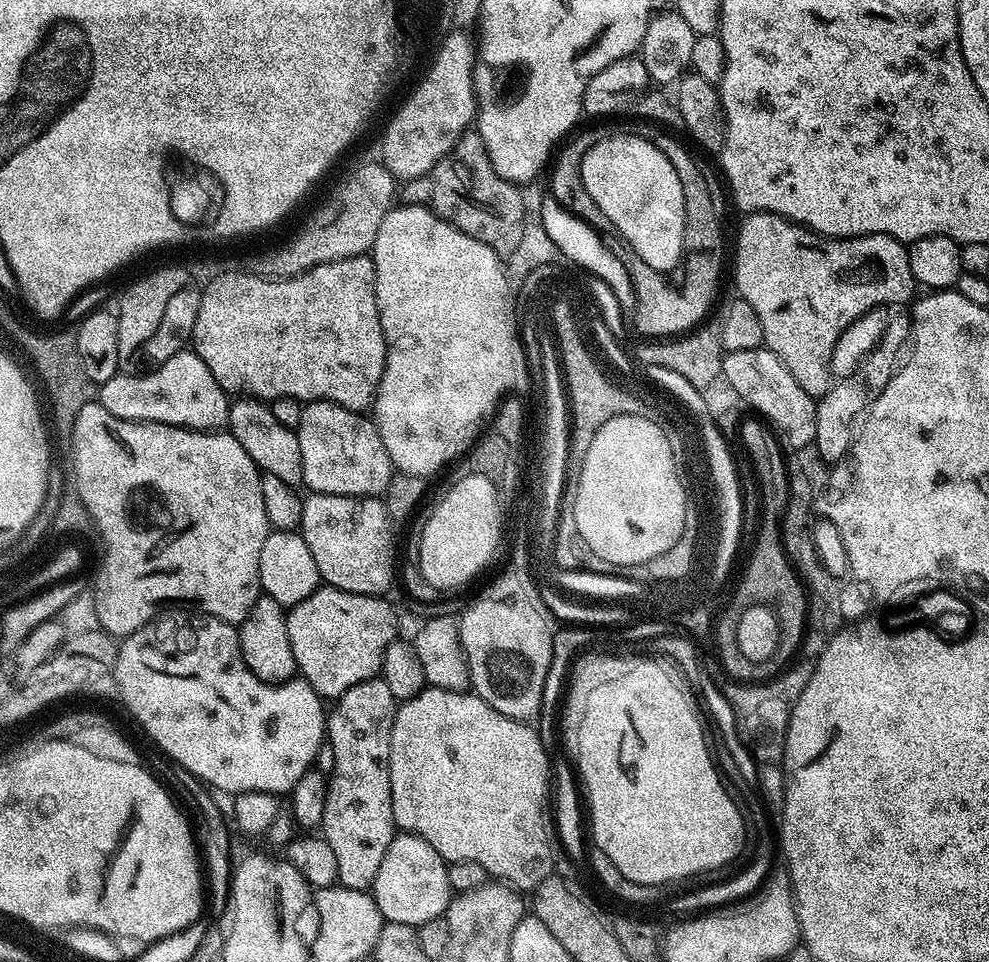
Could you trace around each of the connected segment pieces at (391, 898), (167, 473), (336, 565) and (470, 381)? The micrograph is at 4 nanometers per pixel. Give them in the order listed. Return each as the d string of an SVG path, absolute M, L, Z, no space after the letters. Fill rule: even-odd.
M400 832L390 842L382 866L378 866L378 878L370 889L376 905L387 922L402 922L418 926L448 911L450 889L448 887L448 864L430 846L430 842L413 832Z
M99 402L86 403L80 410L76 419L71 421L72 428L72 466L76 471L75 491L79 493L82 503L89 514L95 531L104 543L104 565L96 576L97 622L103 631L113 638L123 638L134 634L144 624L155 620L161 611L160 604L164 606L195 606L206 616L216 616L219 620L238 626L250 614L254 602L262 594L260 587L260 571L258 558L262 558L262 546L266 542L270 525L266 518L266 506L262 503L262 475L256 463L242 450L238 438L234 438L227 430L197 430L194 428L179 428L173 424L159 424L149 420L127 420L110 414Z
M321 492L309 495L304 502L302 522L298 531L304 537L306 546L310 546L310 554L314 554L314 562L320 571L321 581L327 587L337 588L343 592L362 594L363 596L384 596L387 593L387 588L392 584L392 531L394 531L394 525L388 518L388 511L384 509L383 499L370 496L331 496L330 494L322 494Z
M404 204L393 206L386 214L386 218L382 218L382 226L378 226L378 238L374 238L370 255L376 267L376 301L388 347L386 366L370 412L375 419L378 434L382 438L382 446L386 446L386 454L390 454L393 469L405 476L431 478L447 460L455 461L463 457L472 448L477 437L481 435L482 429L472 420L478 416L478 406L480 406L484 388L486 392L492 392L492 388L498 388L505 394L511 393L513 391L511 388L527 386L530 371L524 366L522 350L517 348L516 339L513 337L508 292L505 291L504 280L501 280L500 269L496 267L496 259L493 257L493 250L490 250L490 246L470 238L470 234L458 230L453 224L446 223L441 216L436 215L432 209L422 204Z

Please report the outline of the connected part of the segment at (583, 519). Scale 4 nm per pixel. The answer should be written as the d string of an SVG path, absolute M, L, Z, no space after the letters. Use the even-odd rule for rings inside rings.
M640 415L610 418L606 426L594 434L594 442L590 442L590 450L586 450L574 504L575 521L582 538L586 538L586 546L590 546L598 558L606 558L613 566L621 564L624 568L631 564L639 566L650 558L658 558L658 554L666 554L666 550L678 542L686 517L686 498L665 429Z

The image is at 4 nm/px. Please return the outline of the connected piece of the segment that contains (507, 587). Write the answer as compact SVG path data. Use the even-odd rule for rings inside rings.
M508 572L503 580L489 579L489 584L485 586L480 592L480 597L465 610L464 613L459 613L460 622L460 641L464 647L464 657L468 660L468 679L470 681L470 688L477 696L481 696L490 706L494 706L494 710L498 710L498 714L506 714L515 720L522 720L525 722L532 722L540 715L540 707L542 706L542 694L546 686L546 674L550 670L550 662L552 661L552 637L554 635L554 616L549 608L543 604L540 597L540 591L534 581L526 582L518 577L514 572Z

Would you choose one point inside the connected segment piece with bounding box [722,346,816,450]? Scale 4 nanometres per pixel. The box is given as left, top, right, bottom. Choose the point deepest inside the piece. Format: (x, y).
(761, 381)

